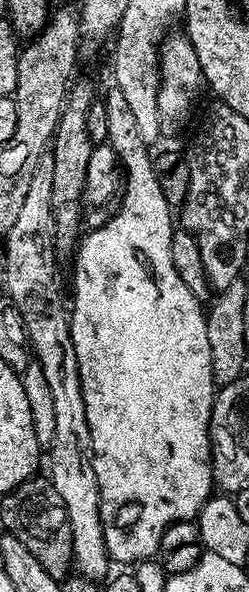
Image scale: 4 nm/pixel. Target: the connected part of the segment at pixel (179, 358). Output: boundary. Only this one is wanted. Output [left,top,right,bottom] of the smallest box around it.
[70,88,218,564]

